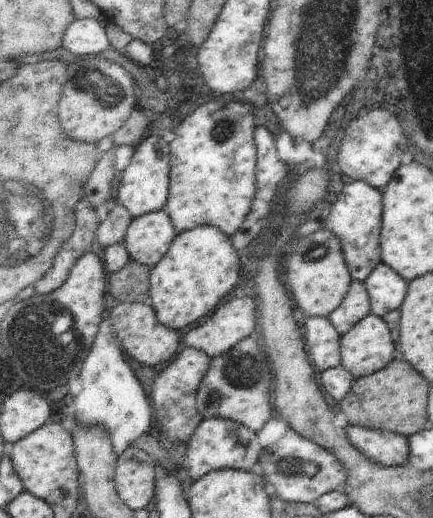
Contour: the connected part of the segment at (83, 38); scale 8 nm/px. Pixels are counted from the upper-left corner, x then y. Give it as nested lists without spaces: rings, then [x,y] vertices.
[[[77,18],[66,29],[61,46],[78,56],[97,56],[111,44],[102,23],[94,18]]]

